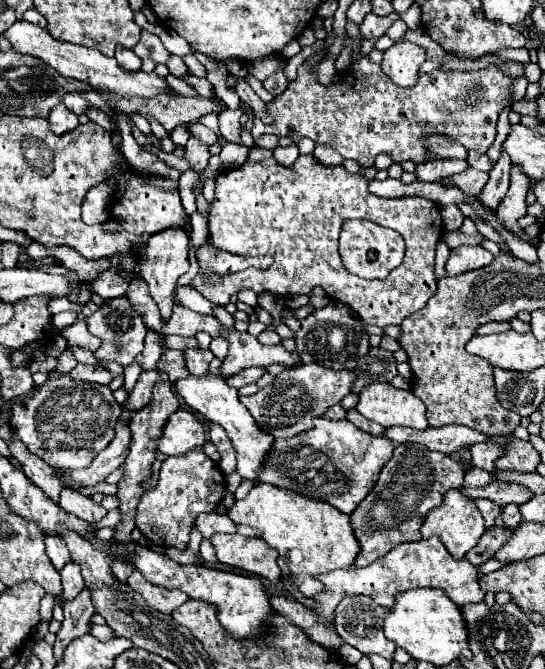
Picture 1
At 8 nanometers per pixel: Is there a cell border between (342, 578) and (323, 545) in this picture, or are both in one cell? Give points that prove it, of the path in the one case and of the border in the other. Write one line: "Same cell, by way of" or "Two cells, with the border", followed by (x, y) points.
Two cells, with the border (313, 598), (318, 592), (322, 591), (322, 583), (318, 578), (320, 574), (329, 574), (338, 568), (352, 566)

